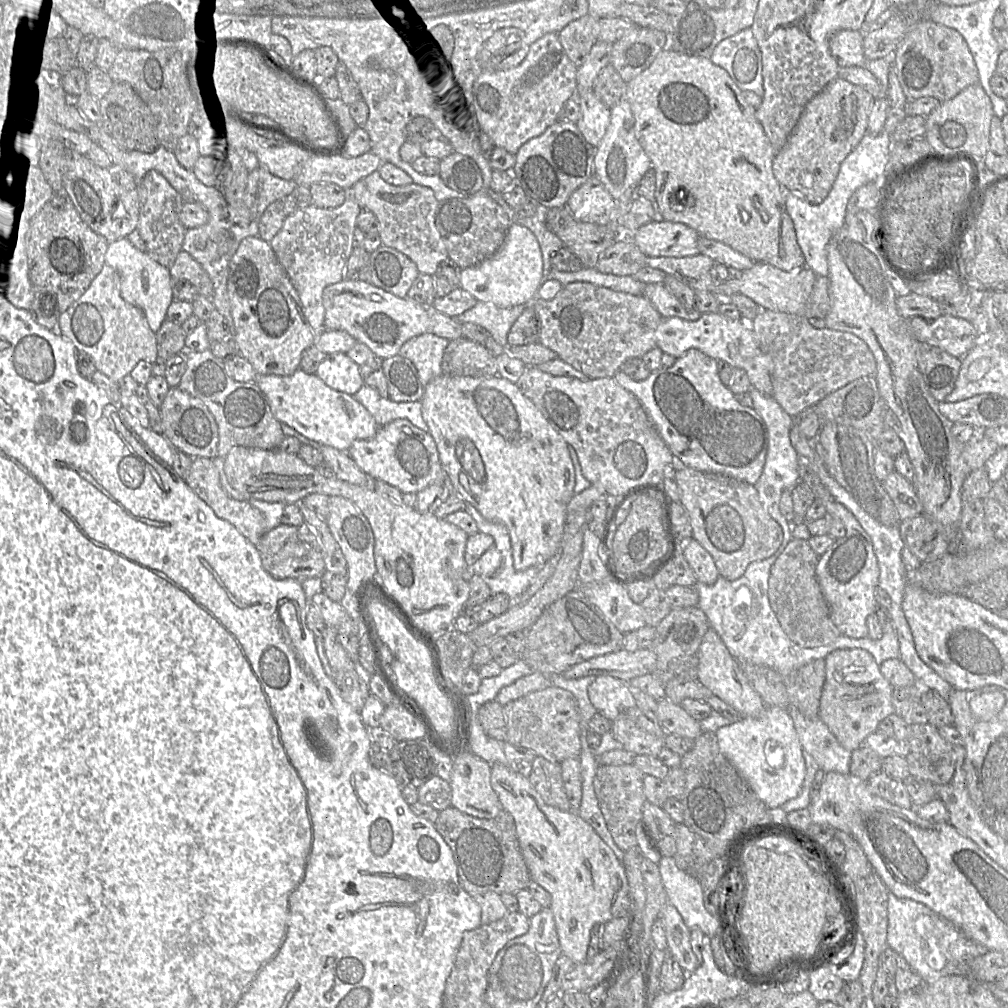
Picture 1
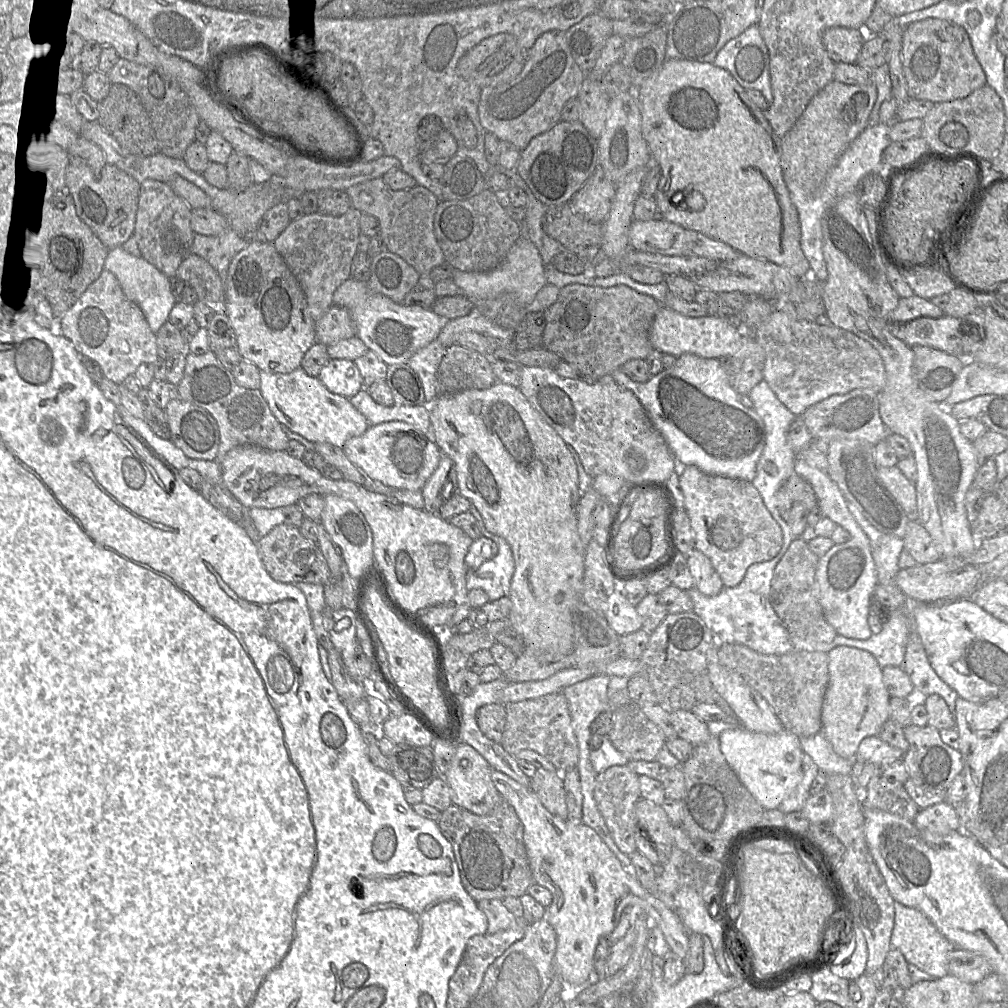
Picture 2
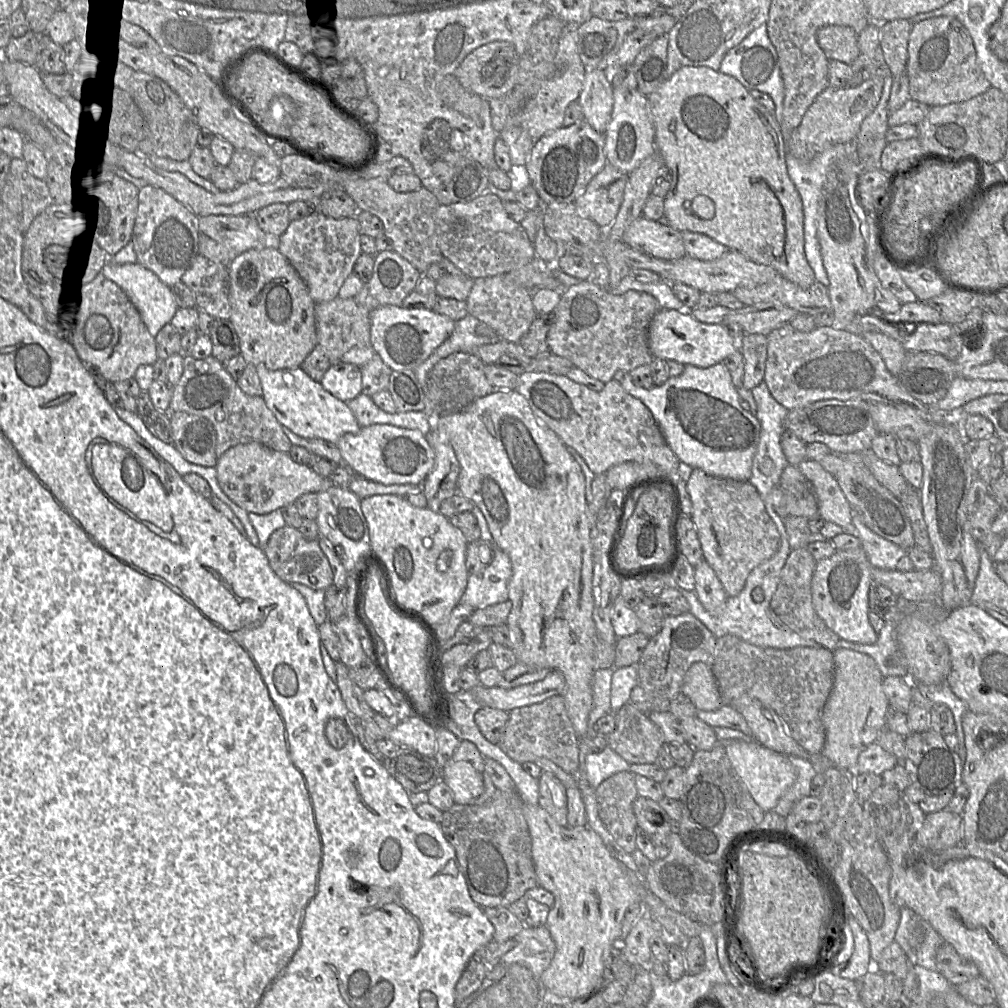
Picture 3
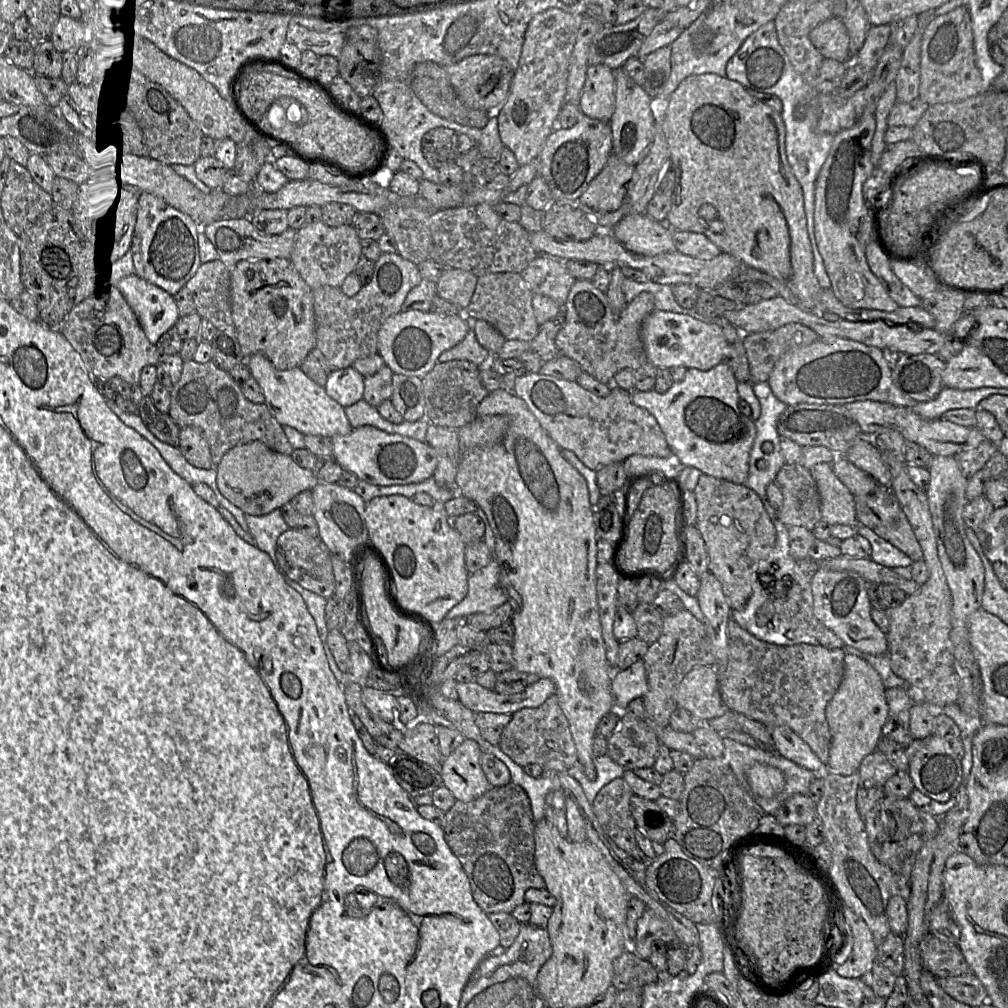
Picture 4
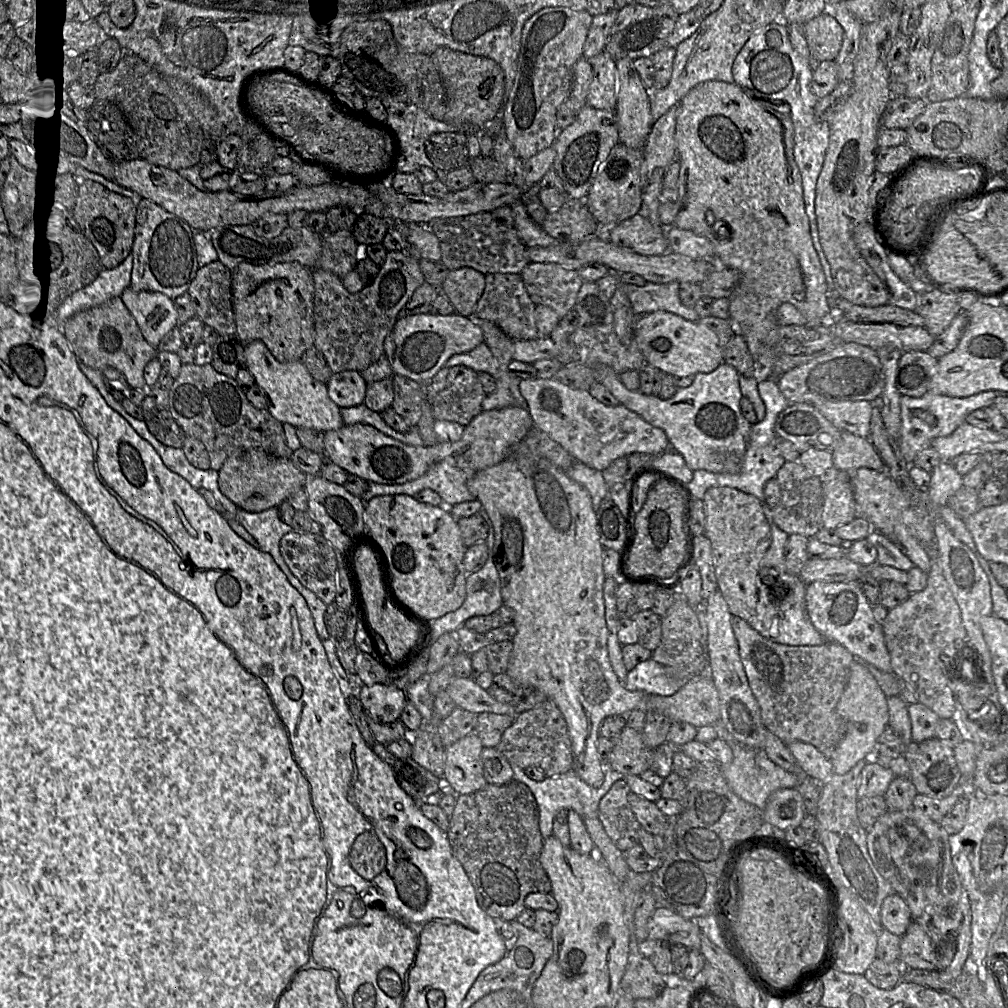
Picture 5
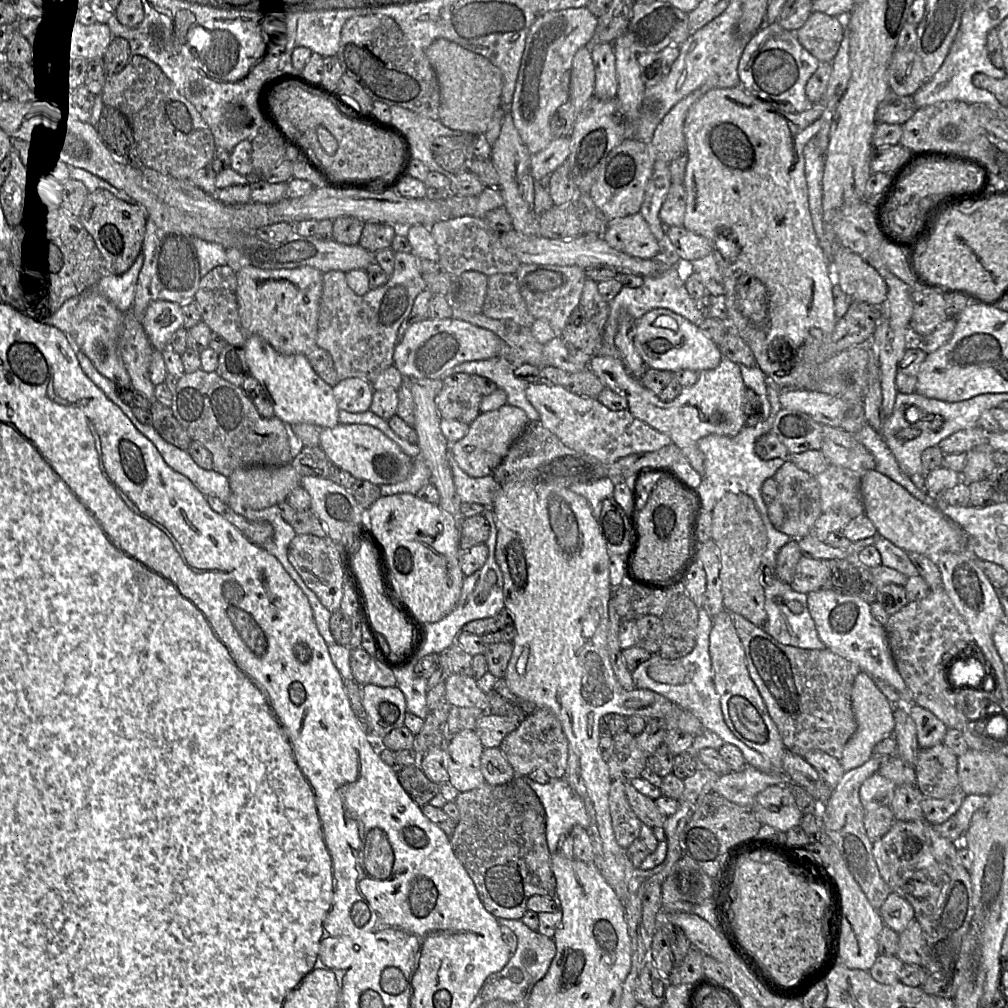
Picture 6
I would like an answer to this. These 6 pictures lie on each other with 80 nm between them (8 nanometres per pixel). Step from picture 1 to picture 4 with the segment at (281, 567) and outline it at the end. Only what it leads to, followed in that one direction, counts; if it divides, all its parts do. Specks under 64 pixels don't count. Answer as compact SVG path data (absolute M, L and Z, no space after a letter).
M289 528L278 537L276 542L276 566L283 577L288 577L303 588L326 599L335 592L331 555L331 551L319 536L309 536L298 529Z

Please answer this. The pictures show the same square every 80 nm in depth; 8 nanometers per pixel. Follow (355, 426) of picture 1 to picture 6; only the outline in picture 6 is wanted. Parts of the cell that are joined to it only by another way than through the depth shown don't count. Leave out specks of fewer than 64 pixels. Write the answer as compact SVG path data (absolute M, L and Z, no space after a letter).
M249 335L243 348L250 375L259 381L270 398L274 416L291 425L308 423L320 428L330 428L340 423L333 387L318 376L306 355L278 353L259 335Z

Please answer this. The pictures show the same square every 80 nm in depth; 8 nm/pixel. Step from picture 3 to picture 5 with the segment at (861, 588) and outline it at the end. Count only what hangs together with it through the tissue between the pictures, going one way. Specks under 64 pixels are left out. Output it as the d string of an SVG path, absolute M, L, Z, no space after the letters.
M856 581L812 582L806 587L805 601L812 624L827 642L842 645L853 656L860 657L883 672L893 672L883 629L875 621L872 606L868 603Z

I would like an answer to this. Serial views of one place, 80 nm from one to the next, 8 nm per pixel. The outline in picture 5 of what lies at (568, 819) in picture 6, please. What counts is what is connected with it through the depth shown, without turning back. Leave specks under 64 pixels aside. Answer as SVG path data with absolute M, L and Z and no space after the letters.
M604 763L604 781L603 784L594 788L581 780L578 775L570 770L567 773L556 777L546 777L543 781L530 779L523 769L515 764L510 764L514 772L514 780L524 783L533 793L539 808L539 828L544 839L553 835L553 819L561 810L574 810L581 818L598 817L598 806L601 798L608 792L613 783L624 779L624 776Z

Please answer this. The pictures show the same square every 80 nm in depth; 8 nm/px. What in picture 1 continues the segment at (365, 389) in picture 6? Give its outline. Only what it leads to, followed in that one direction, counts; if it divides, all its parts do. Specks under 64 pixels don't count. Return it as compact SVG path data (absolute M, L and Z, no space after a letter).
M342 352L327 354L315 374L329 387L350 395L365 384L357 363Z

